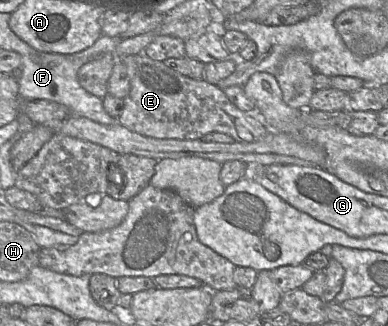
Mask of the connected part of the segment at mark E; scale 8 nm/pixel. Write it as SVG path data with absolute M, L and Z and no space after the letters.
M143 53L122 58L131 81L131 90L124 98L124 108L118 117L119 122L129 130L156 139L194 140L202 136L220 132L231 136L235 142L253 143L268 134L268 128L254 117L238 109L230 102L224 90L205 79L195 80L169 68L162 61L152 60Z

